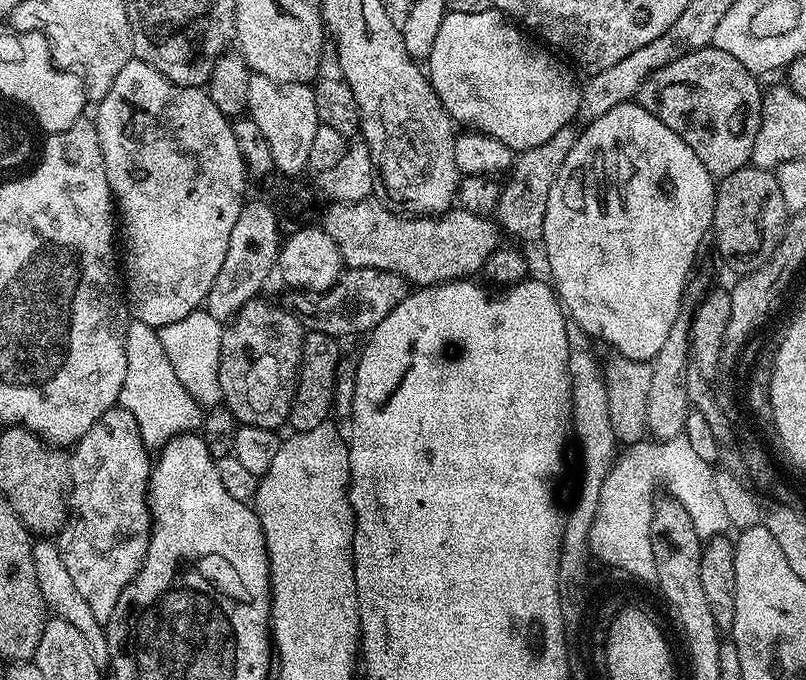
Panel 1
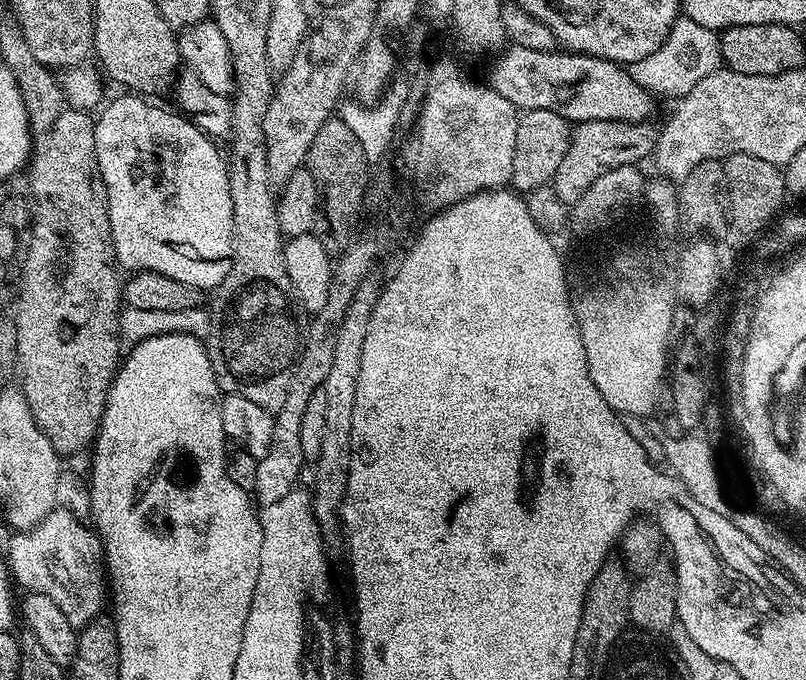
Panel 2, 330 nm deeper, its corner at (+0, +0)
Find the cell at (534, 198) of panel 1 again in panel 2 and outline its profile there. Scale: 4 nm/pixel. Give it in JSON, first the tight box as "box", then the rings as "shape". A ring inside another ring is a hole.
{"box":[551,120,658,205],"shape":[[[591,120],[577,125],[572,131],[569,148],[561,165],[555,170],[551,186],[564,204],[575,205],[582,194],[602,174],[622,165],[637,165],[655,151],[658,130],[649,121],[624,123],[621,120]]]}

